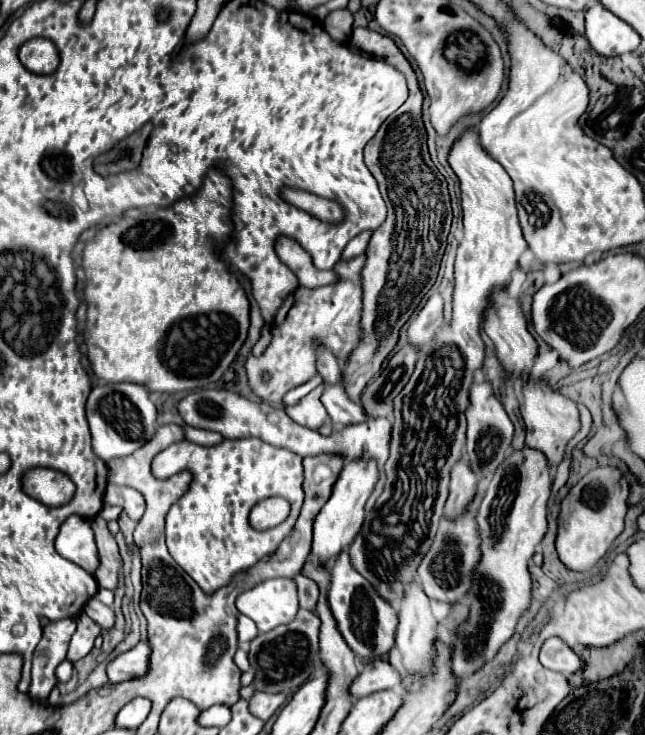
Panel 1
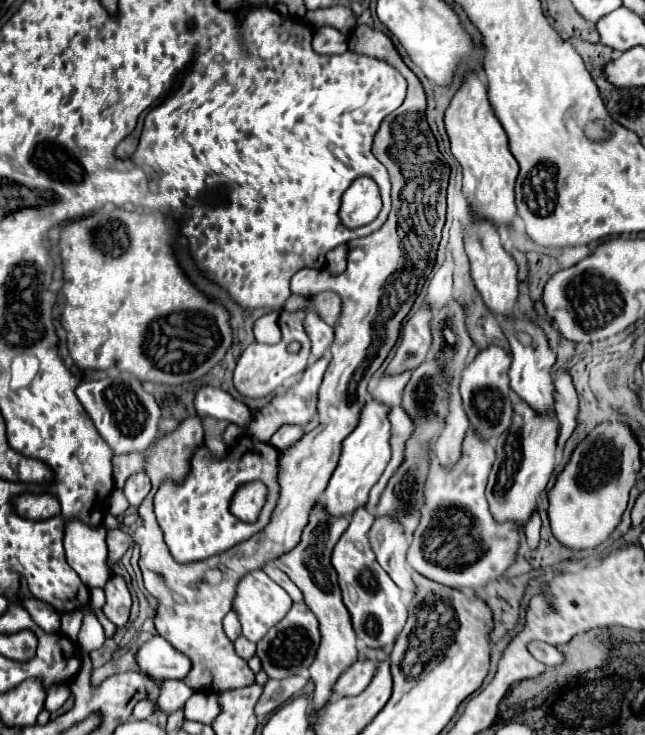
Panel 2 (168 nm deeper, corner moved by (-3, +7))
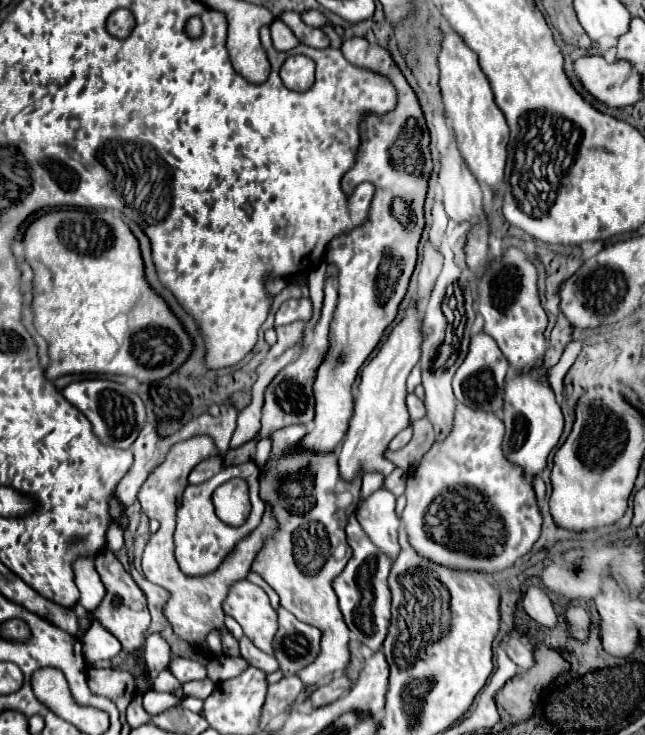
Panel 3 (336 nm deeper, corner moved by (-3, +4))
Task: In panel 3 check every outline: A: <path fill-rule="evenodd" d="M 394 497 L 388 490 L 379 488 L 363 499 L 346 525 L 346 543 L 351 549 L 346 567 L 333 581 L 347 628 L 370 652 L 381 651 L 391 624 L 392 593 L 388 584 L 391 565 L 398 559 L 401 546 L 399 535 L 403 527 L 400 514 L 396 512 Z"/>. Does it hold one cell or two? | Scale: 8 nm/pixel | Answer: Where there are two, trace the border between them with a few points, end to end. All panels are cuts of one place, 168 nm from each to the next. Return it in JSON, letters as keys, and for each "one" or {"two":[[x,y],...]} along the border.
{"A":{"two":[[355,513],[362,531],[370,542],[392,563]]}}

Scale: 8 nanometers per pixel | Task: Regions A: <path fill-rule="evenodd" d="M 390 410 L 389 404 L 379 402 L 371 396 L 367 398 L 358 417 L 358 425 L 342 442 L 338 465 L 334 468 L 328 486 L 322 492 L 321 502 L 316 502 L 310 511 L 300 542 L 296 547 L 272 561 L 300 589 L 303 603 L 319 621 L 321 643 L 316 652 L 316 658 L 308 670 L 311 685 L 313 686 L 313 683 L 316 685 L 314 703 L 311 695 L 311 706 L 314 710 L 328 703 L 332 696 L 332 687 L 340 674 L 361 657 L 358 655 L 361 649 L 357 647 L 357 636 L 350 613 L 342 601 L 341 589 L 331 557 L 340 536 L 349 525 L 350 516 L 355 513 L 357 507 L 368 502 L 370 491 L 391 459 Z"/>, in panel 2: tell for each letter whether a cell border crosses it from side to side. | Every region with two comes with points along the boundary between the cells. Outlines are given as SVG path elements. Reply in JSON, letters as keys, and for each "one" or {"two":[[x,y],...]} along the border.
{"A":{"two":[[322,501],[325,510],[331,515],[347,515],[349,517]]}}

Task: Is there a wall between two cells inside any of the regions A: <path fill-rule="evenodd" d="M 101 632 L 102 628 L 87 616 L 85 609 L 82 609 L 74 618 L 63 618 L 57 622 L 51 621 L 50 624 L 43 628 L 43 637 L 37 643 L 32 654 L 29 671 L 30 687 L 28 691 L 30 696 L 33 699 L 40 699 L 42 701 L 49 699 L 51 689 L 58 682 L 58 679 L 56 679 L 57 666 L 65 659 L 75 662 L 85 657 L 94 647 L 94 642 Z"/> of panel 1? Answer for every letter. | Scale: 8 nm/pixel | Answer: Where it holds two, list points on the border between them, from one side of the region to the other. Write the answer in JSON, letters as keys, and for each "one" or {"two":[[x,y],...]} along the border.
{"A":{"two":[[73,618],[76,627],[68,644],[66,658]]}}

